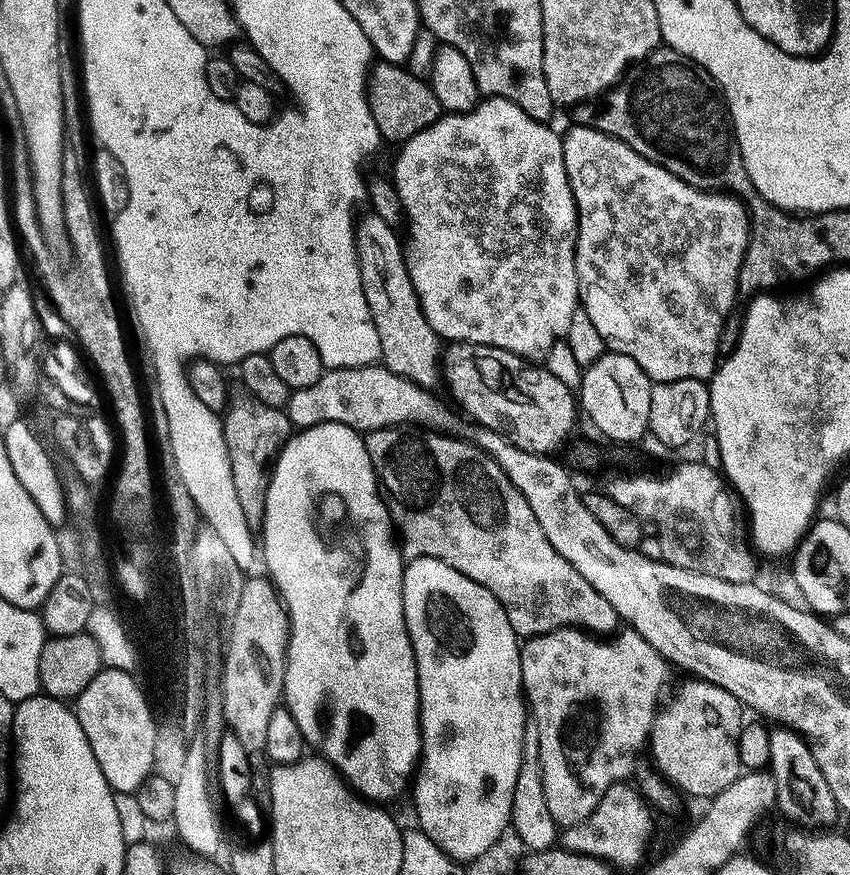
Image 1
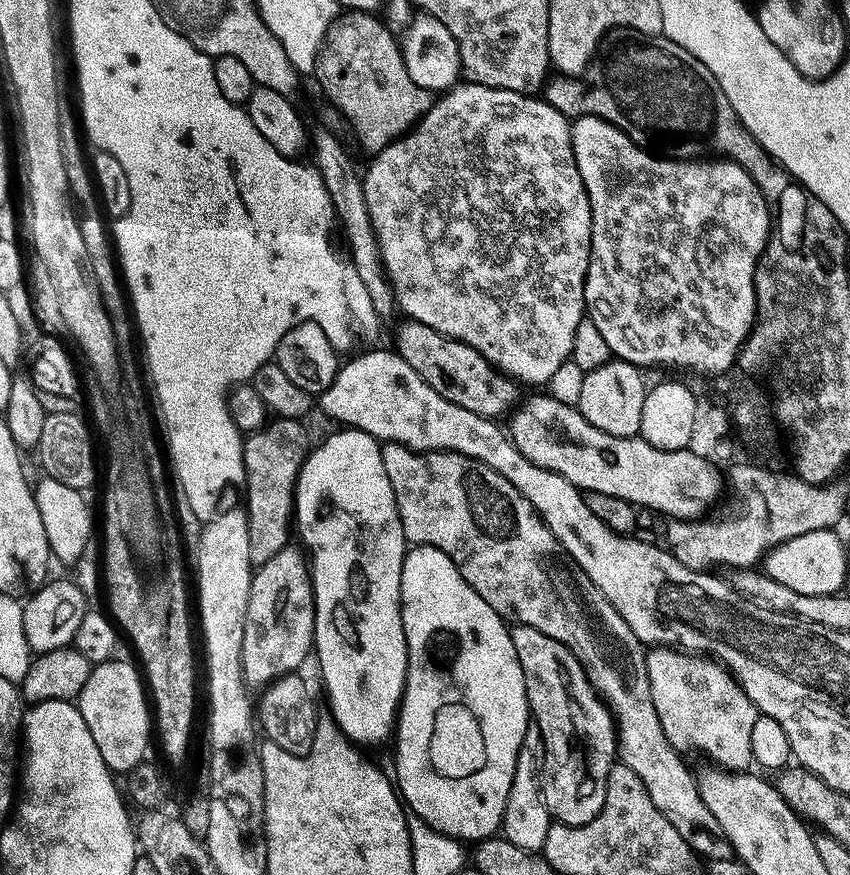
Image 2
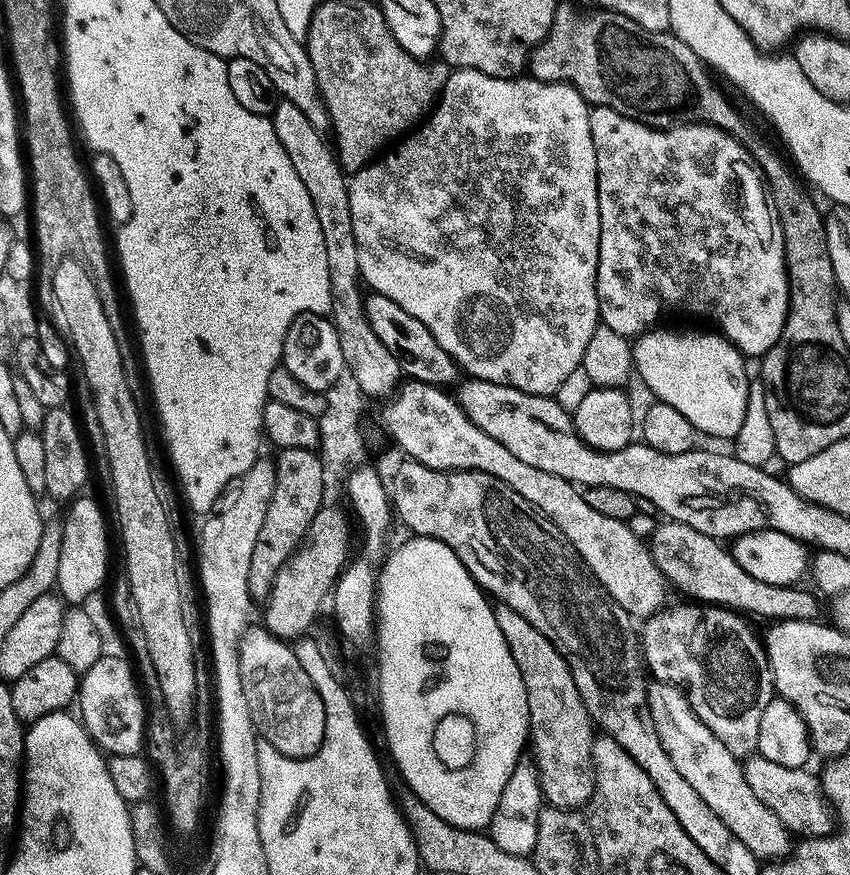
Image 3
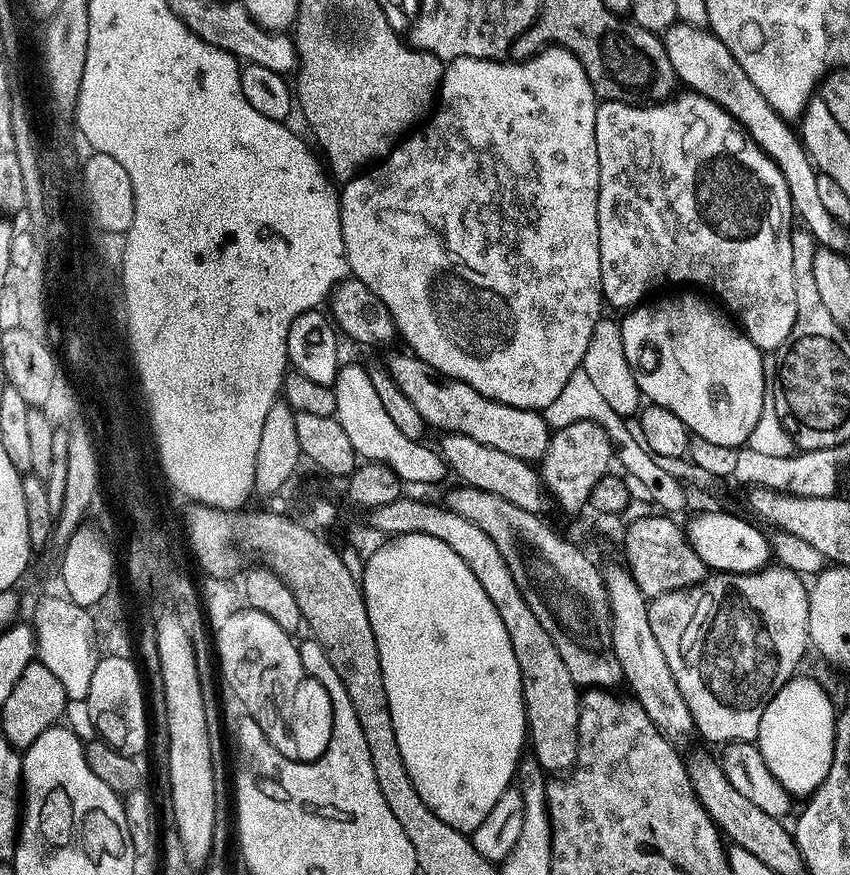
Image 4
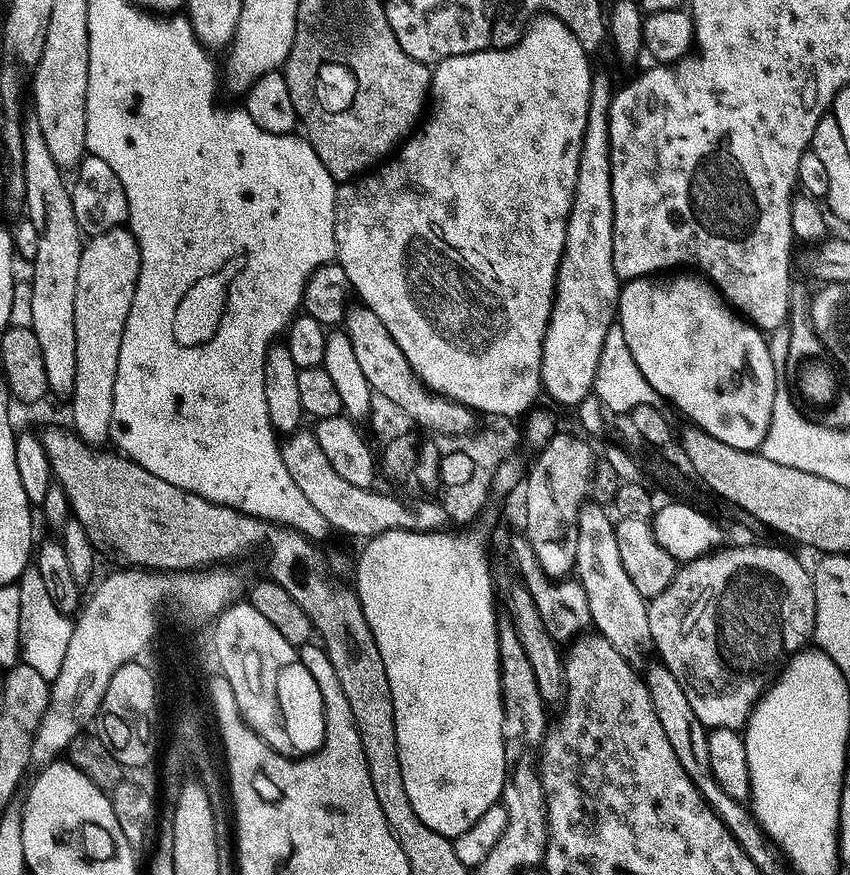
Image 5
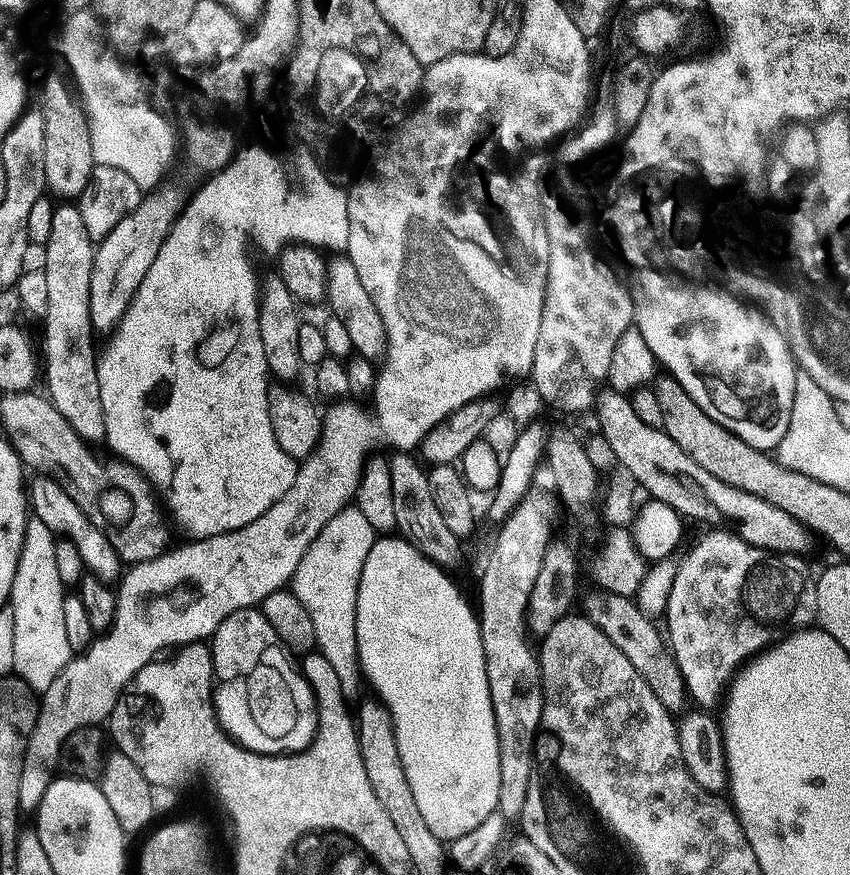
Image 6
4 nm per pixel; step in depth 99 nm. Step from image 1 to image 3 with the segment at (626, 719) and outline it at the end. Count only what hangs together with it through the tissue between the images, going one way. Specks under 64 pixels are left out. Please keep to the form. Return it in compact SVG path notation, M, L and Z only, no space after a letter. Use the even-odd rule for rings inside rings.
M497 603L495 610L502 638L506 638L506 646L510 646L510 654L514 654L514 662L518 662L518 670L526 686L530 748L536 751L534 763L540 770L545 801L553 808L582 809L592 801L596 789L592 755L598 732L592 715L582 702L582 694L578 694L578 686L566 658L562 658L550 638L546 638L542 630L534 630L534 626L530 626L522 614L514 614L510 606Z

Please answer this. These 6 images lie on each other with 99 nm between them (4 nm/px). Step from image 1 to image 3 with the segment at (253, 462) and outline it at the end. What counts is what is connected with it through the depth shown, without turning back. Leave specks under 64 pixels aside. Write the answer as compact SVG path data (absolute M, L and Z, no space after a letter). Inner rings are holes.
M294 448L283 449L279 455L274 460L274 496L270 502L270 510L266 510L266 522L262 522L262 534L258 534L258 546L254 546L254 558L250 558L250 594L256 602L267 602L271 598L282 568L299 550L315 516L326 504L325 468L321 457L316 452Z

